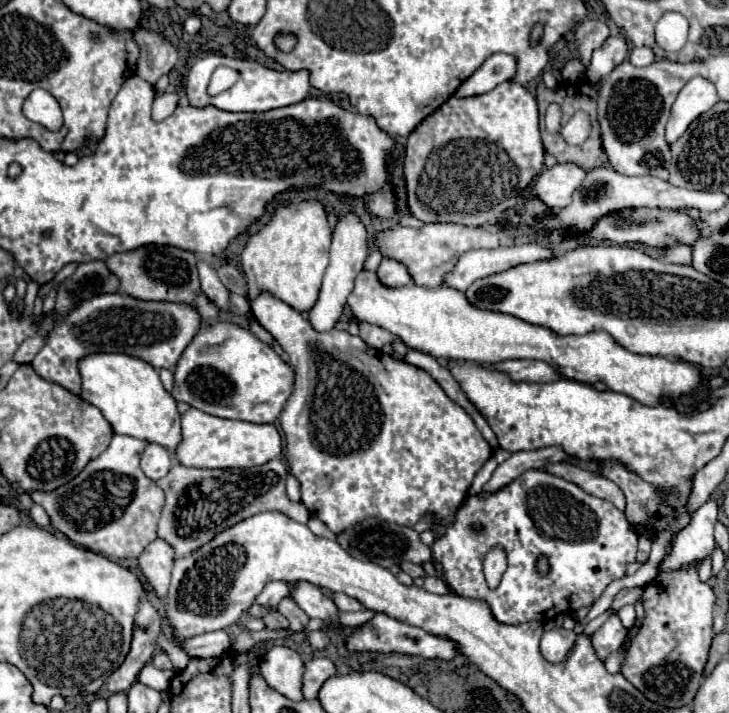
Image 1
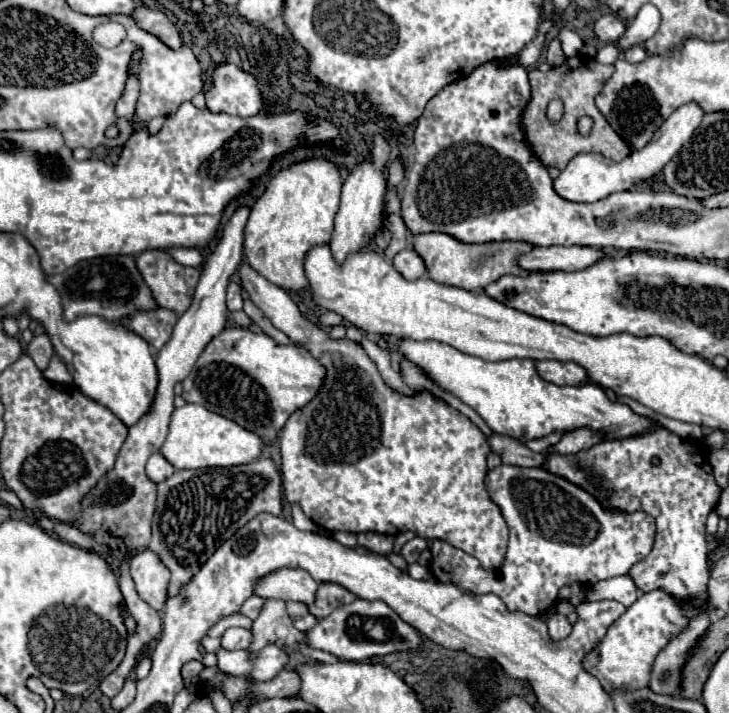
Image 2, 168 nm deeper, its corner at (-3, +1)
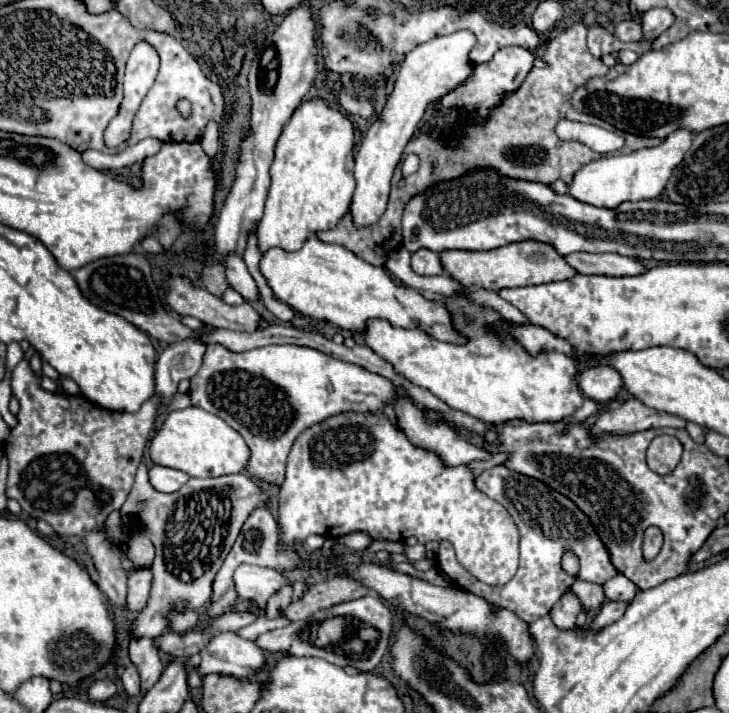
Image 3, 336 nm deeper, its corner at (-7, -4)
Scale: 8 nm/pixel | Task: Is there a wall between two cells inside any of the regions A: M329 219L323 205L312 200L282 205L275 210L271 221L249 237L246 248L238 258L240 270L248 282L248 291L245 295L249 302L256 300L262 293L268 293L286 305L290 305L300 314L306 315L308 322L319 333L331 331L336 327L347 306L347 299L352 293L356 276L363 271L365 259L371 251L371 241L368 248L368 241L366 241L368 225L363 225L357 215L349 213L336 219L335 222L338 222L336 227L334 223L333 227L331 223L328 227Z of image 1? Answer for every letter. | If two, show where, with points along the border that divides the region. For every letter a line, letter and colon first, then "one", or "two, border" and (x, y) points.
A: two, border (332, 227), (328, 264), (320, 283), (317, 298), (306, 315)

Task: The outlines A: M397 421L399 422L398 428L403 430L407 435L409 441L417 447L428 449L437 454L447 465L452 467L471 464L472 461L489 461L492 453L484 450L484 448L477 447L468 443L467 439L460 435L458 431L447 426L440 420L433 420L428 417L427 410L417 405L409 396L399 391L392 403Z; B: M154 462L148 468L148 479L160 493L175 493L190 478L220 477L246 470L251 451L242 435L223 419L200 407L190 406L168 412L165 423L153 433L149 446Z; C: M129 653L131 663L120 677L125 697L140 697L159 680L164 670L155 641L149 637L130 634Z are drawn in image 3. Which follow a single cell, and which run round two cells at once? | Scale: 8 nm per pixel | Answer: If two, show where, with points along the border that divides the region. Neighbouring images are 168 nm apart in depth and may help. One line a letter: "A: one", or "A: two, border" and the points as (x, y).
A: one
B: two, border (154, 464), (171, 466), (182, 470), (190, 477)
C: two, border (132, 661), (139, 676), (140, 689), (143, 692)

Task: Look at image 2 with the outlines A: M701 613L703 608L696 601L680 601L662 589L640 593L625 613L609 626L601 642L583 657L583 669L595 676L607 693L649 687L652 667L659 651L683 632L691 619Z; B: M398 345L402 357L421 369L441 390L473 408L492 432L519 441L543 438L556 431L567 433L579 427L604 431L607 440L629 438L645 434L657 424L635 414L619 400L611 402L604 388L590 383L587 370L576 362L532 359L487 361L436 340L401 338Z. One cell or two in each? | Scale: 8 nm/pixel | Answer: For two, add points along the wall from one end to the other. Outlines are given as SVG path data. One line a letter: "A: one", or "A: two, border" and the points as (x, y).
A: one
B: two, border (536, 361), (535, 367), (538, 373), (548, 381), (559, 385), (578, 385), (588, 381)

